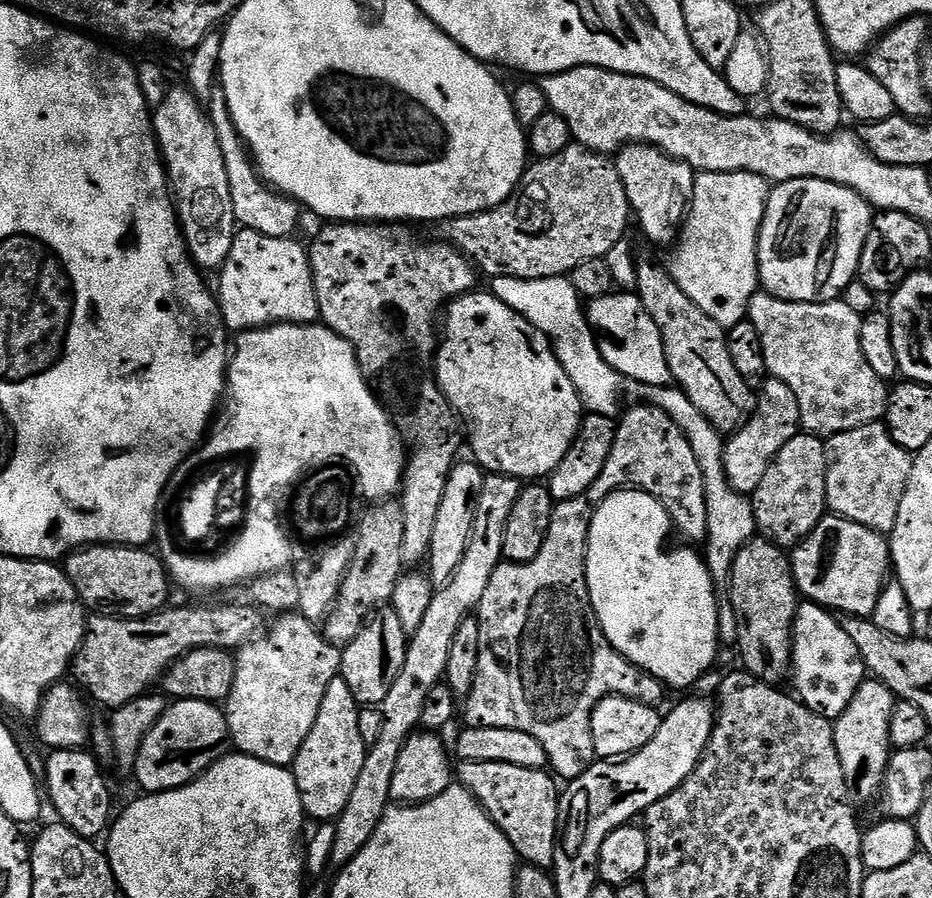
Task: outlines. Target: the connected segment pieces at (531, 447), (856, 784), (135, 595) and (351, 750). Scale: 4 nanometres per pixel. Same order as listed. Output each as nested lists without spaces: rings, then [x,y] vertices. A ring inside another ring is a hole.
[[[473,290],[466,296],[457,296],[455,300],[447,305],[446,319],[442,324],[442,339],[439,341],[434,357],[436,381],[440,389],[443,390],[444,397],[448,399],[448,405],[456,413],[459,423],[466,433],[466,444],[467,447],[468,444],[472,447],[473,454],[471,453],[471,455],[474,457],[475,463],[479,464],[485,473],[497,472],[498,474],[514,476],[521,482],[536,482],[541,478],[551,476],[558,466],[558,462],[562,462],[562,458],[566,458],[566,450],[570,450],[570,446],[578,434],[580,424],[584,421],[586,415],[586,409],[583,402],[580,401],[580,395],[574,386],[574,382],[570,380],[570,374],[566,374],[566,370],[560,365],[556,351],[552,349],[551,340],[541,334],[522,314],[518,314],[510,306],[506,306],[506,302],[502,302],[498,297],[492,295],[491,291],[480,291]]]
[[[866,678],[858,686],[850,706],[846,706],[844,713],[834,722],[834,746],[838,750],[838,762],[842,762],[848,798],[853,805],[872,804],[881,799],[888,762],[894,751],[890,718],[897,702],[897,697],[882,681]]]
[[[89,546],[69,552],[62,567],[89,613],[119,620],[142,620],[169,603],[170,573],[163,559],[148,551],[152,550],[147,547]]]
[[[336,676],[334,682],[326,686],[322,706],[318,706],[318,718],[314,718],[314,730],[306,734],[302,750],[298,750],[295,762],[290,765],[309,821],[334,822],[342,810],[346,810],[346,802],[350,802],[350,793],[358,783],[358,774],[362,774],[362,762],[366,762],[368,753],[362,742],[362,730],[358,730],[360,709],[361,705],[356,703],[354,694],[350,694],[350,686],[346,686],[343,676]]]

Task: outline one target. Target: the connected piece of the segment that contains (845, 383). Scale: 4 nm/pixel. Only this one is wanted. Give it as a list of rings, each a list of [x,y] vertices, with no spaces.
[[[763,290],[757,291],[752,297],[748,307],[748,320],[754,330],[758,330],[767,371],[775,379],[786,382],[790,390],[794,390],[794,398],[798,398],[800,426],[805,433],[827,438],[885,419],[890,388],[886,381],[874,374],[873,367],[866,360],[866,354],[862,352],[861,319],[858,313],[844,304],[843,299],[827,300],[825,304],[807,304],[779,300],[777,296]]]

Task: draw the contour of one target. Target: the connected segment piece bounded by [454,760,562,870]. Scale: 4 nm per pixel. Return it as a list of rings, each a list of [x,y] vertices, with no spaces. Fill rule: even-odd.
[[[461,760],[455,765],[454,776],[459,787],[465,788],[486,810],[498,830],[502,830],[502,834],[510,838],[521,861],[545,870],[555,865],[556,845],[561,833],[562,792],[559,787],[556,789],[557,781],[545,769],[510,766],[506,762]]]

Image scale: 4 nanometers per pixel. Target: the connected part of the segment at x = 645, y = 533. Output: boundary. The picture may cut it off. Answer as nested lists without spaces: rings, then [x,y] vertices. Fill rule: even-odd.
[[[621,490],[603,497],[592,514],[586,578],[594,614],[610,643],[634,666],[658,678],[669,689],[688,688],[716,660],[718,589],[710,582],[699,551],[668,553],[664,549],[668,532],[668,515],[656,497],[635,490]]]

